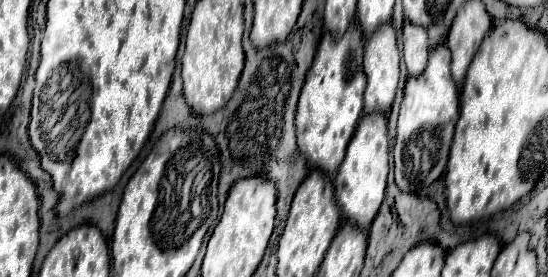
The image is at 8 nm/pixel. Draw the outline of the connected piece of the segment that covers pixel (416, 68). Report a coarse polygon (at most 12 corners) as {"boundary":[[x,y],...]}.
{"boundary":[[404,24],[404,62],[410,76],[428,62],[428,34]]}

